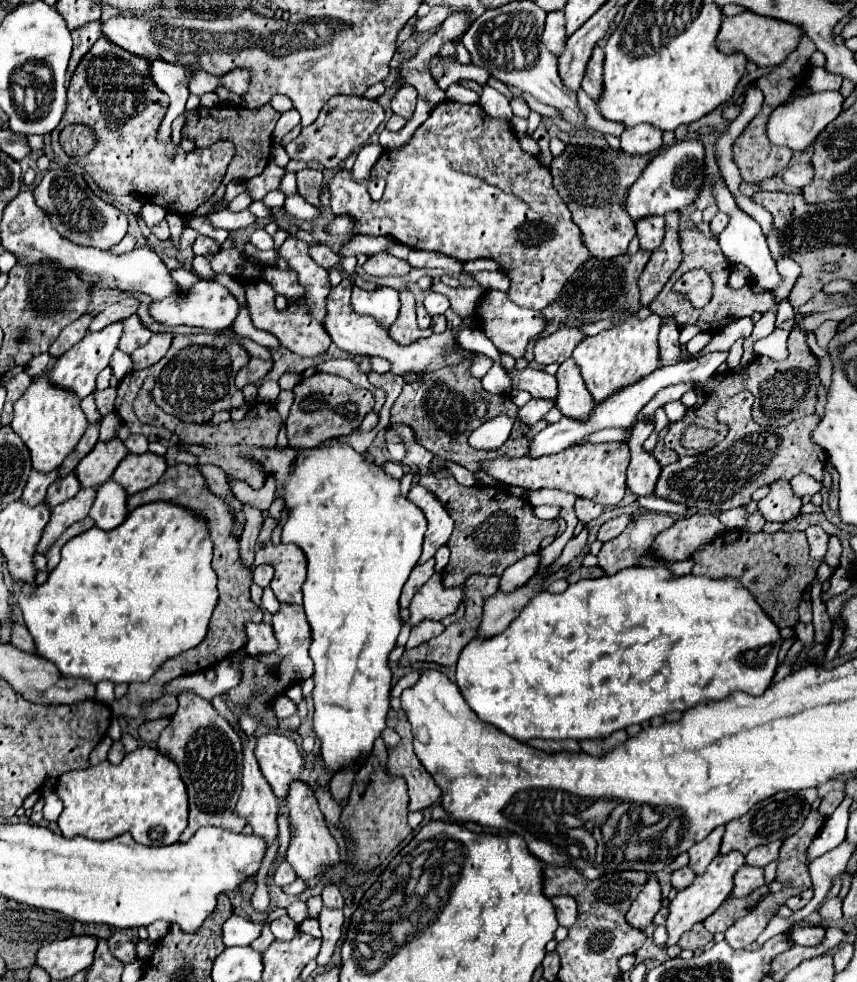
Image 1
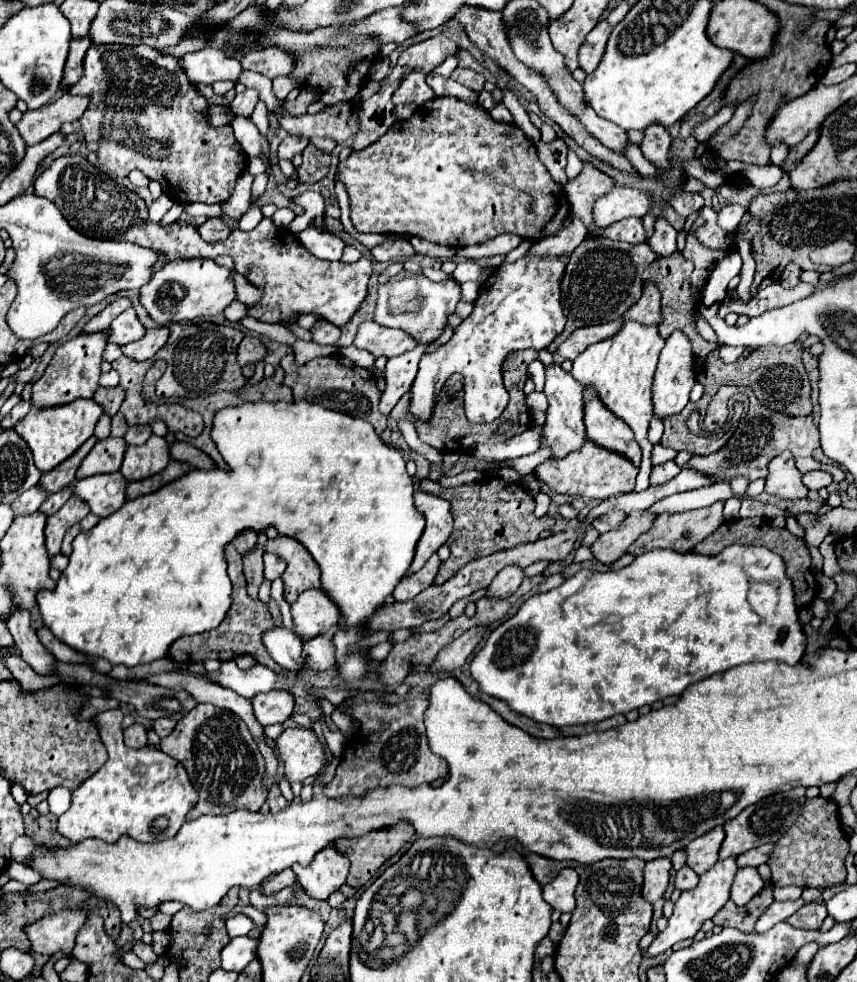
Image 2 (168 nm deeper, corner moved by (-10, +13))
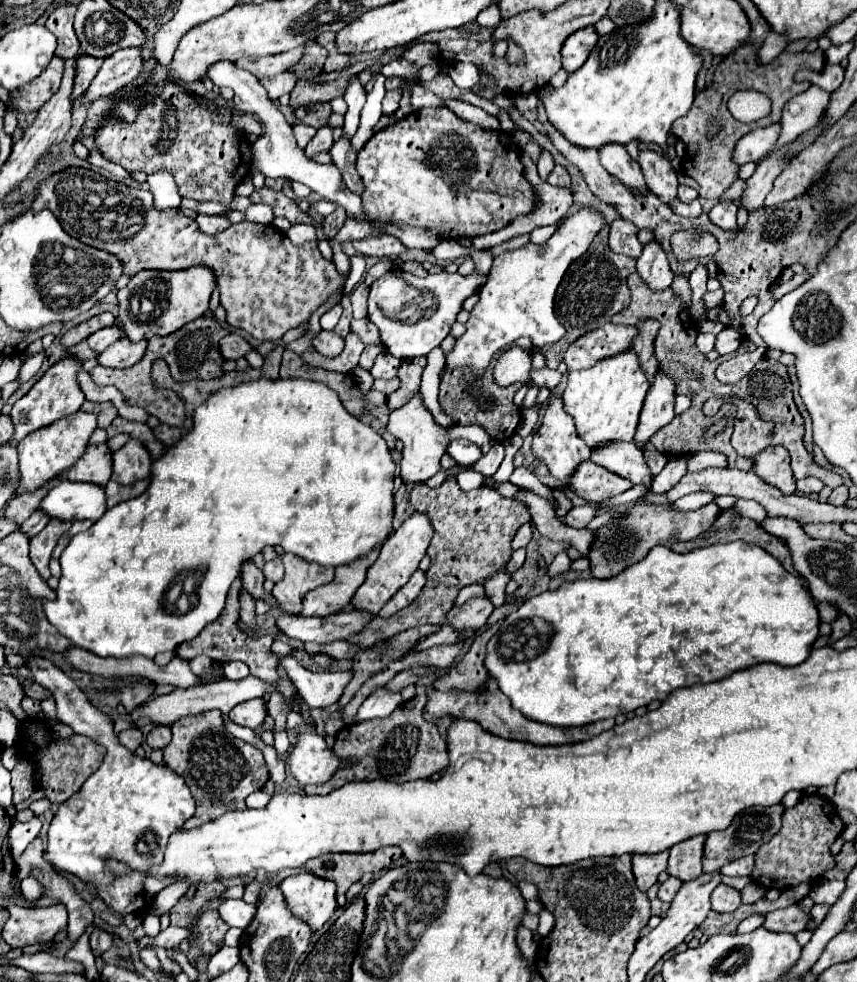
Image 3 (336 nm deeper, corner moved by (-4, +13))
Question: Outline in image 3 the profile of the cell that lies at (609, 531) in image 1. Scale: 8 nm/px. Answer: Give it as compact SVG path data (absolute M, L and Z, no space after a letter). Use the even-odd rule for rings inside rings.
M578 505L578 507L572 507L566 515L564 515L564 523L574 527L574 529L584 529L592 517L596 515L596 507L594 505Z

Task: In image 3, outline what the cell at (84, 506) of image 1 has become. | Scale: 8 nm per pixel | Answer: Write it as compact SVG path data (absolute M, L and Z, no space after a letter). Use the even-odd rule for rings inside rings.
M50 521L34 539L30 539L30 559L32 559L34 567L38 569L38 573L44 581L50 579L48 561L50 561L52 549L56 547L56 541L60 539L60 535L70 529L70 525L72 523L54 523L54 521Z

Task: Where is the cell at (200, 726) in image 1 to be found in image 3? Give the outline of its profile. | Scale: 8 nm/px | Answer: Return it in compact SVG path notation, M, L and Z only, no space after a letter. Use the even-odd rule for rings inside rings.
M204 711L200 715L178 719L172 725L172 741L168 747L164 747L164 761L166 767L184 777L196 799L196 813L186 821L186 831L218 819L226 811L244 811L244 799L256 789L260 791L270 779L262 751L232 737L222 725L220 711Z

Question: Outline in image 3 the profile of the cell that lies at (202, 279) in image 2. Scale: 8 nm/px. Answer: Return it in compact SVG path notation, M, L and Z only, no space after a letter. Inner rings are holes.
M192 267L192 269L182 269L182 271L140 271L138 275L134 275L128 281L128 285L124 289L120 289L116 293L116 297L118 297L118 319L116 321L120 325L122 337L130 339L132 343L138 343L138 341L150 339L154 335L166 337L166 335L178 331L186 323L204 315L214 287L216 287L216 283L214 283L212 271L208 267Z

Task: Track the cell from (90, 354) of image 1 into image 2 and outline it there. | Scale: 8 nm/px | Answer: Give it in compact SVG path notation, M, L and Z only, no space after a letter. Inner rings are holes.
M96 331L96 333L80 333L78 337L62 343L52 361L48 363L44 375L40 381L34 383L32 387L32 405L36 407L54 407L54 405L64 405L70 403L78 397L90 399L98 387L100 379L100 363L102 363L102 353L108 345L108 333Z

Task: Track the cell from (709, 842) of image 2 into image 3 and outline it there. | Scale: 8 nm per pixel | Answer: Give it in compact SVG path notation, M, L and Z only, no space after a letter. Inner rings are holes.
M704 835L690 837L670 849L670 861L666 873L680 879L692 881L702 875L702 843Z

